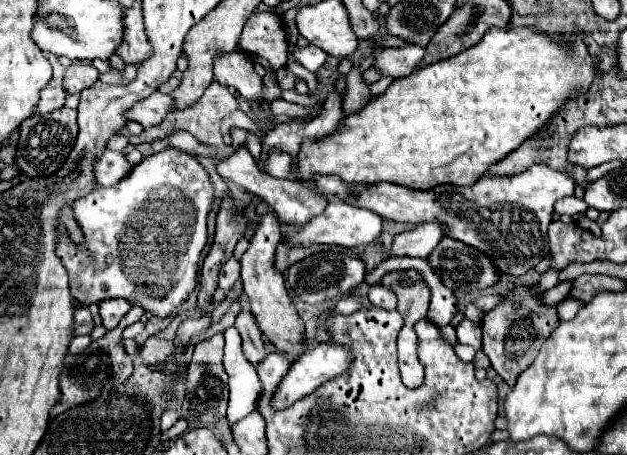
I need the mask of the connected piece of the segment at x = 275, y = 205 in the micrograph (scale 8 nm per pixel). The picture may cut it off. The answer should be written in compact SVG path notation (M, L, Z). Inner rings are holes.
M246 147L238 149L234 155L230 155L230 157L224 159L224 161L220 161L220 163L216 165L216 171L218 171L224 179L230 179L230 181L238 183L240 187L244 187L248 193L258 195L260 199L264 199L264 201L274 209L274 213L278 215L278 219L280 219L282 223L286 223L286 225L292 225L292 227L302 227L302 225L306 225L312 217L320 215L320 213L326 209L326 205L328 205L328 199L326 199L320 191L316 191L310 183L306 183L306 181L276 179L276 177L272 177L272 175L268 175L268 173L258 171L258 167L254 165L254 157L248 153Z

